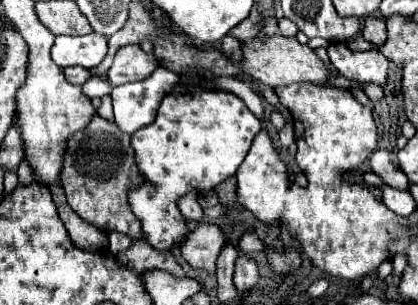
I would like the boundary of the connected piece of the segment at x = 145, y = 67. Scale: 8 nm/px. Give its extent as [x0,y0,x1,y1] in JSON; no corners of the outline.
[107,45,159,85]

